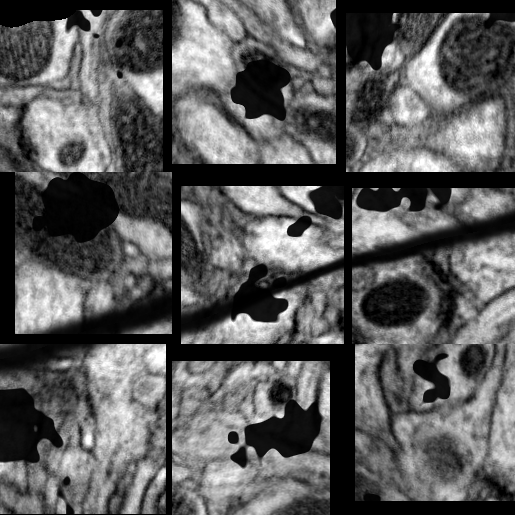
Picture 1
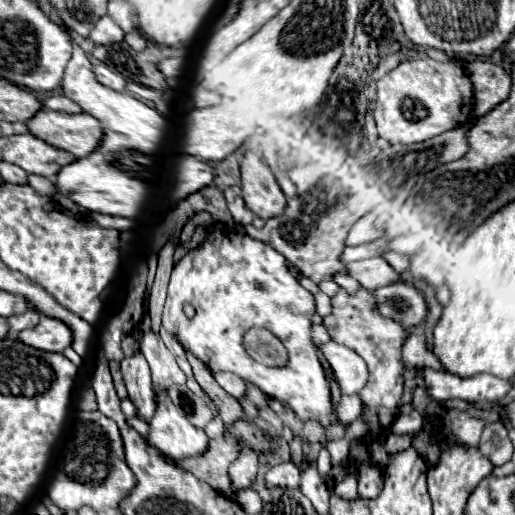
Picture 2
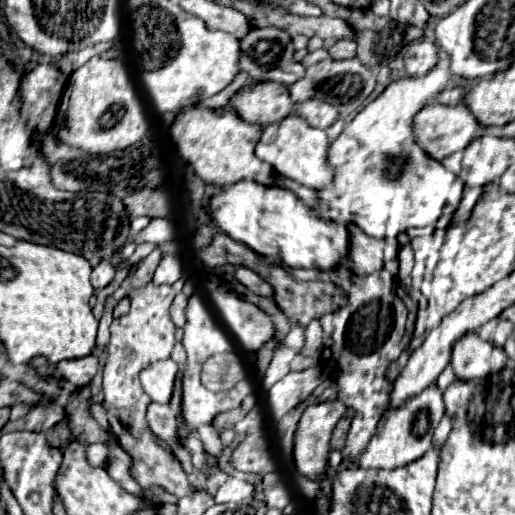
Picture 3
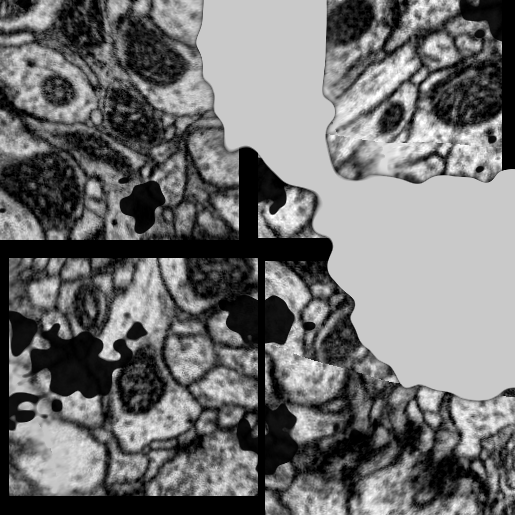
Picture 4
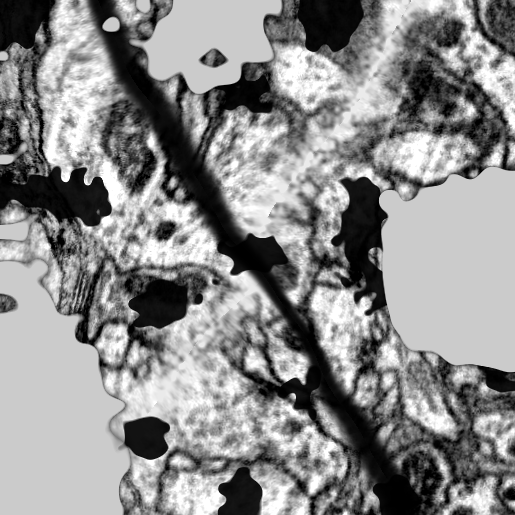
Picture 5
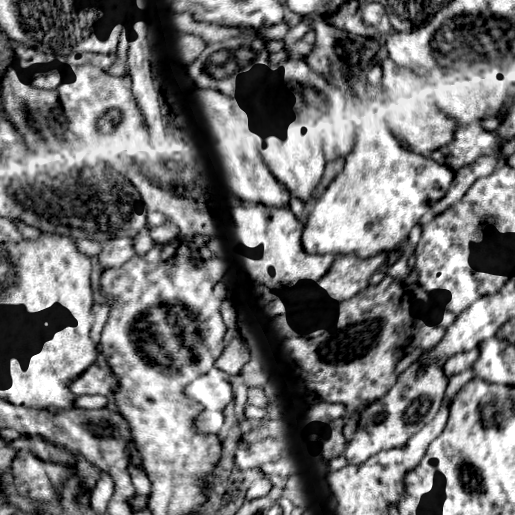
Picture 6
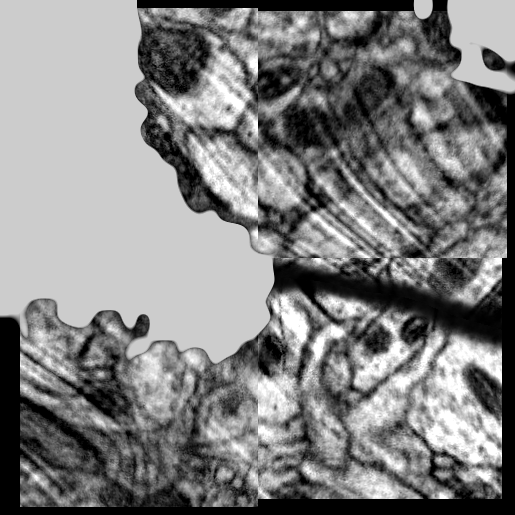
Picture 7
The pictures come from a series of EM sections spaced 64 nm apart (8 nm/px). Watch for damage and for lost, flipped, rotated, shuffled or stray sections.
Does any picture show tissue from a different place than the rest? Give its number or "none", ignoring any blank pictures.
5

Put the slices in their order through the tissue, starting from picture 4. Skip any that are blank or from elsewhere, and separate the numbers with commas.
4, 2, 3, 1, 6, 7

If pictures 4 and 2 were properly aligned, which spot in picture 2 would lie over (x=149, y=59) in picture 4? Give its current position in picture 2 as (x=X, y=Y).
(x=316, y=28)

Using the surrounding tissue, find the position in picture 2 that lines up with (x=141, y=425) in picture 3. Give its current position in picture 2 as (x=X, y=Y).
(x=362, y=427)

